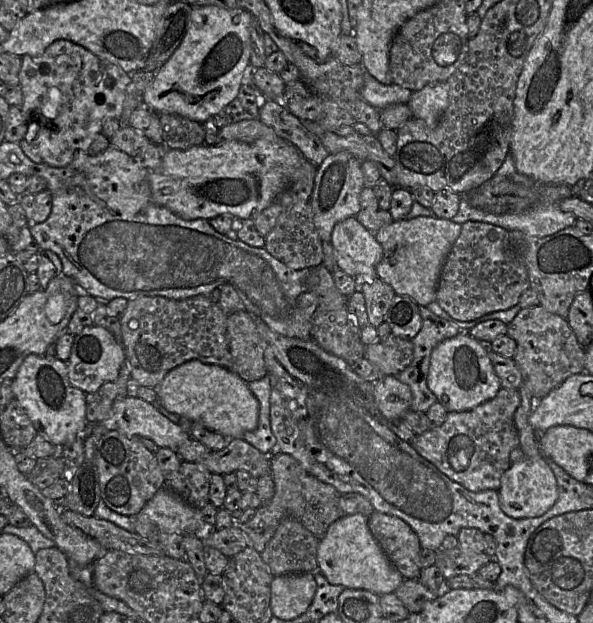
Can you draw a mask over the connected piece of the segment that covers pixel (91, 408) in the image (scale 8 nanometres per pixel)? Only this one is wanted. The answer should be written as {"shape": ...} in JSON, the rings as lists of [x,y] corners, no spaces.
{"shape":[[[125,360],[119,377],[103,384],[96,392],[86,393],[86,419],[89,423],[100,423],[113,418],[113,404],[128,396],[127,383],[131,379],[129,363]]]}

